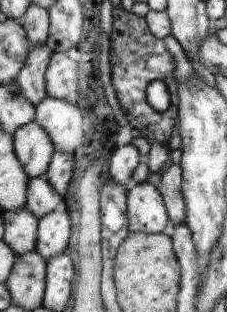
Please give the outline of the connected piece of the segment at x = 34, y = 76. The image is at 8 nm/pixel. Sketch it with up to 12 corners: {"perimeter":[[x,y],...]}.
{"perimeter":[[34,46],[16,78],[33,104],[45,100],[51,51]]}

